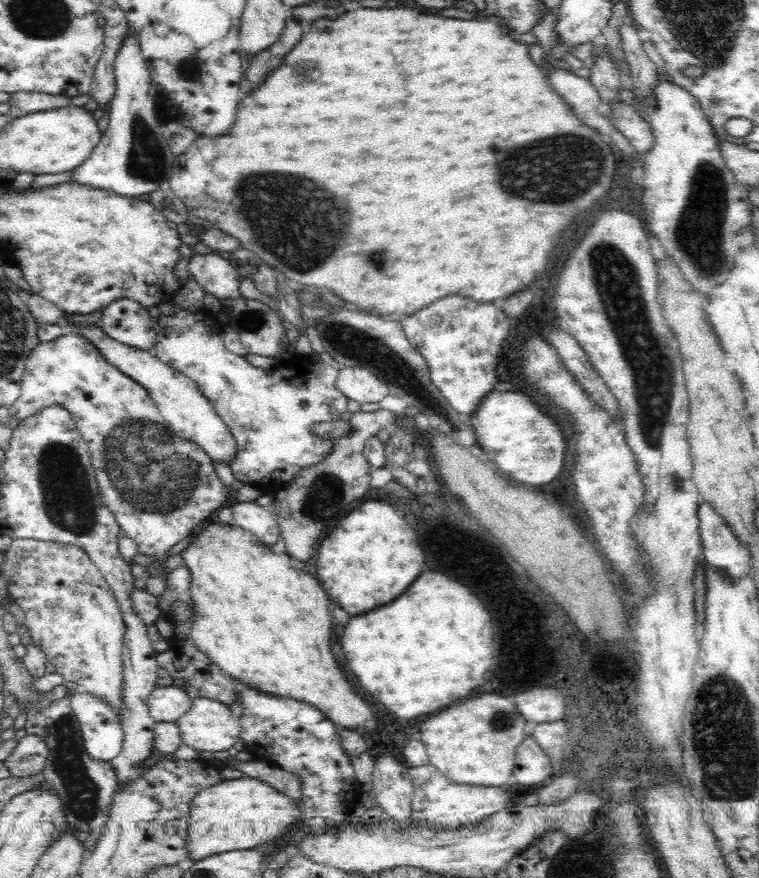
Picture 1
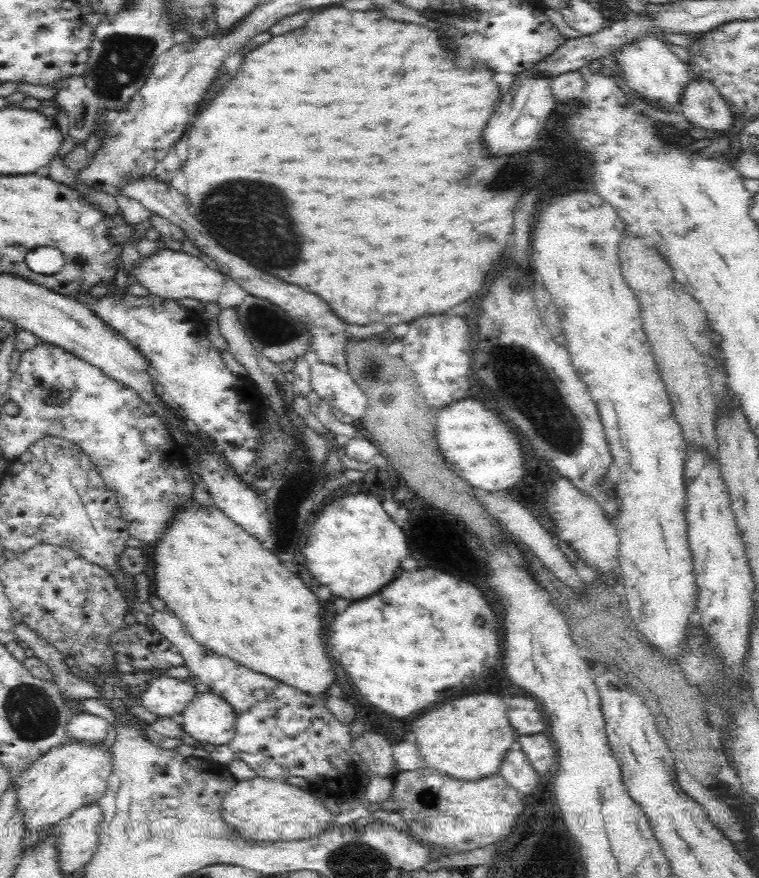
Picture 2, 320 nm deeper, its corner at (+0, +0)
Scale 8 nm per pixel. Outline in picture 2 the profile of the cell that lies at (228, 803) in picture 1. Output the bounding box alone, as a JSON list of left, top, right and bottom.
[220,777,335,842]

